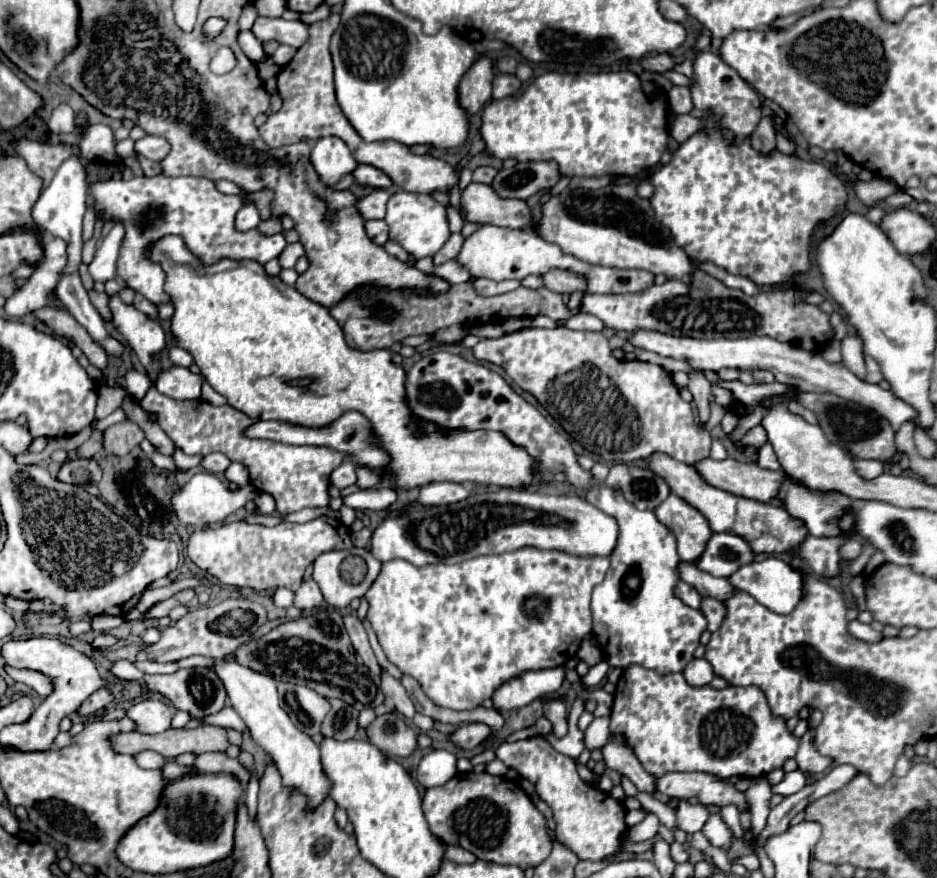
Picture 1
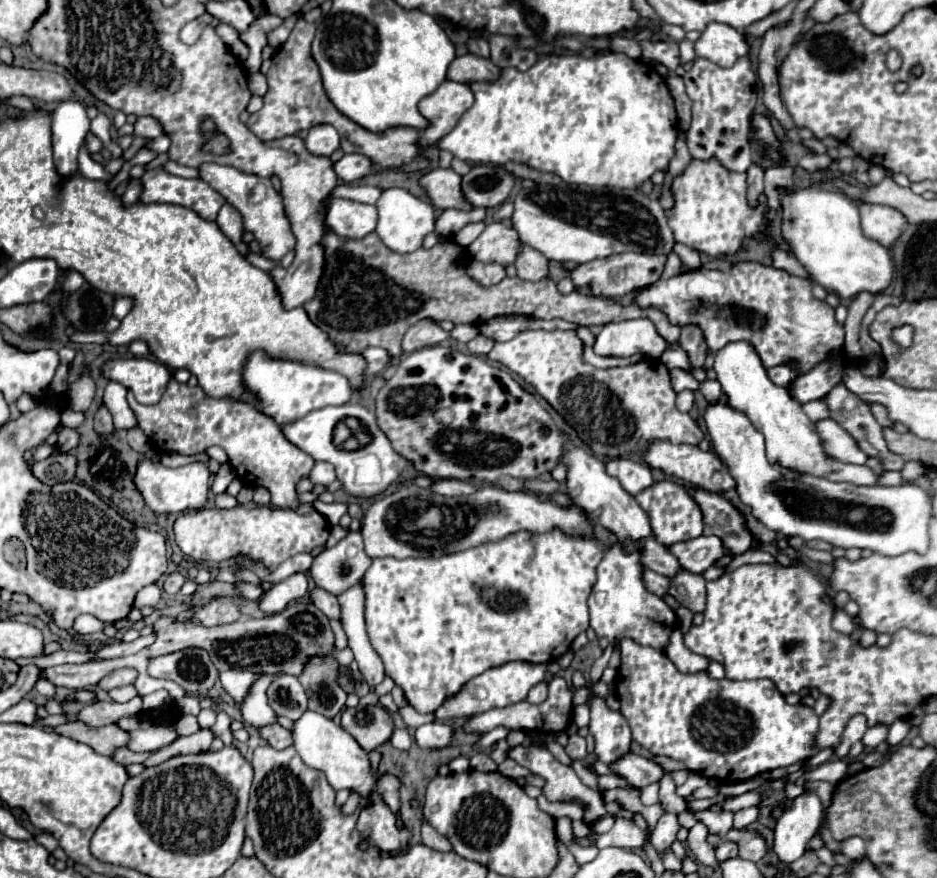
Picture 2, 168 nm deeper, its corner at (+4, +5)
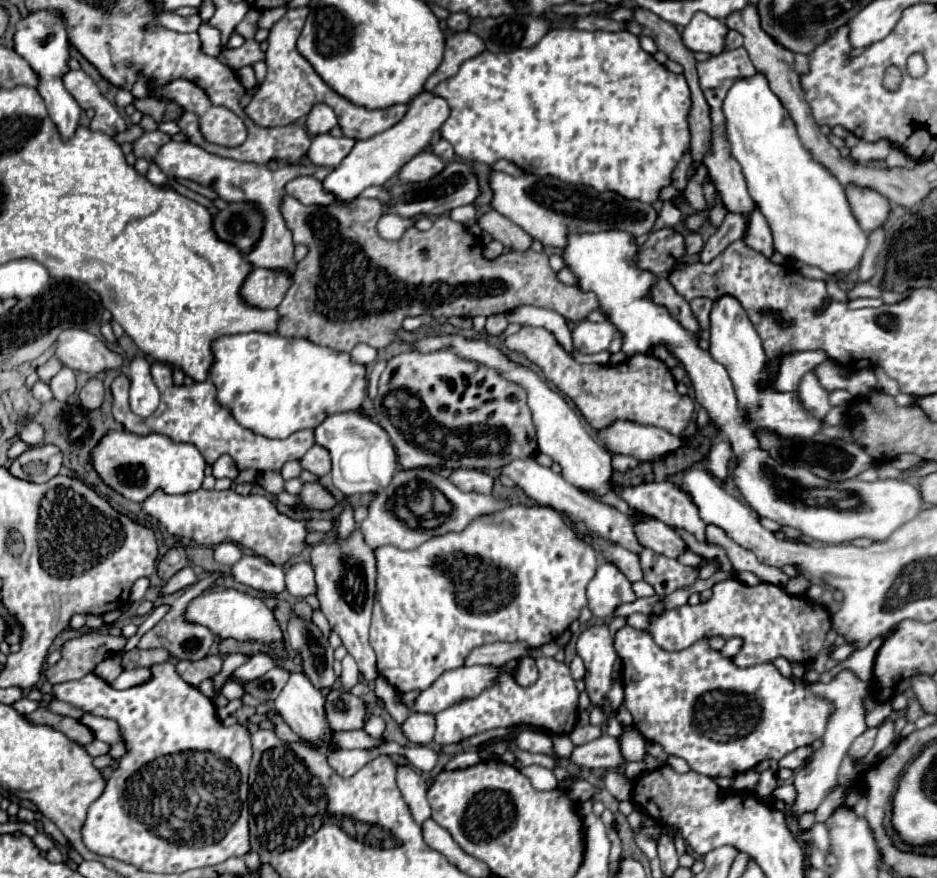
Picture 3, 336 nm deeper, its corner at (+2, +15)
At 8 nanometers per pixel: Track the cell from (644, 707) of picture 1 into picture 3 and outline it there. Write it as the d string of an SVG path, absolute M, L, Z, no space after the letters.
M623 626L621 630L617 630L615 634L615 650L619 654L619 658L623 660L623 688L625 688L625 706L627 710L631 712L633 716L633 726L651 742L657 742L661 744L661 748L667 752L667 754L673 754L673 756L679 756L683 758L691 770L699 772L699 774L705 774L705 776L727 776L727 778L733 778L741 772L747 772L751 768L755 768L759 762L763 760L781 760L785 754L801 748L801 746L809 746L813 744L815 740L819 740L825 732L825 720L829 718L829 704L825 704L825 700L817 700L807 688L799 686L799 684L793 684L789 678L785 678L773 664L765 662L765 664L757 664L757 666L747 666L747 668L739 668L733 664L731 658L725 658L721 652L717 650L711 650L709 648L709 638L701 638L697 640L695 644L691 644L689 648L685 650L679 650L679 652L667 652L663 648L657 648L657 644L653 644L651 636L645 632L645 630L635 630L631 626Z

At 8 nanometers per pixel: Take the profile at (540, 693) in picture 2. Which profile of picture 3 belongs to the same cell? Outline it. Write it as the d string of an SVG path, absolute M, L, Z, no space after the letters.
M529 656L521 658L519 664L517 664L517 668L513 670L513 678L515 678L517 684L521 684L521 686L533 684L533 682L537 680L537 666L535 666L535 660L529 658Z

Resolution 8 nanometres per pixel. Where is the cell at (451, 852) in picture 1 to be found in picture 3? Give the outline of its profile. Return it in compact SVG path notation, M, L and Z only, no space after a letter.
M399 764L397 766L397 786L399 786L399 790L401 790L411 814L413 814L413 820L417 824L431 818L425 780L417 770L413 770L407 764Z

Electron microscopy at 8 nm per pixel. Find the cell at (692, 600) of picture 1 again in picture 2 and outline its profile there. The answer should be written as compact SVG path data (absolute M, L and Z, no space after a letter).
M647 570L647 574L643 574L643 582L647 582L647 588L653 594L659 594L659 596L667 596L669 586L671 586L671 578L661 576L661 574L653 572L653 570Z

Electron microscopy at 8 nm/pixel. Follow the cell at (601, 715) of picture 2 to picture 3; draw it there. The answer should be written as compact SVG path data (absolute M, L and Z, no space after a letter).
M593 624L583 630L577 640L577 654L587 668L585 684L591 704L601 704L611 690L611 670L617 658L607 624Z

